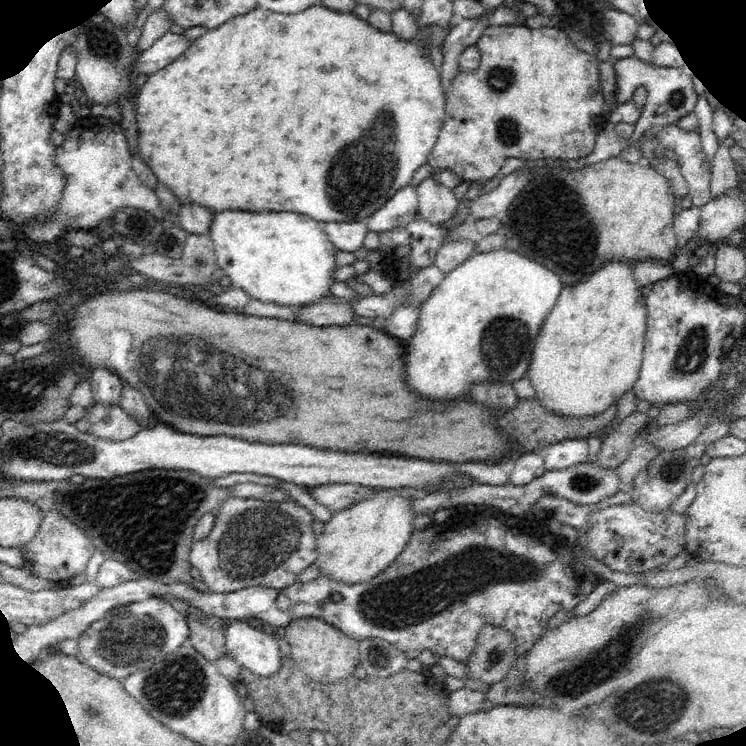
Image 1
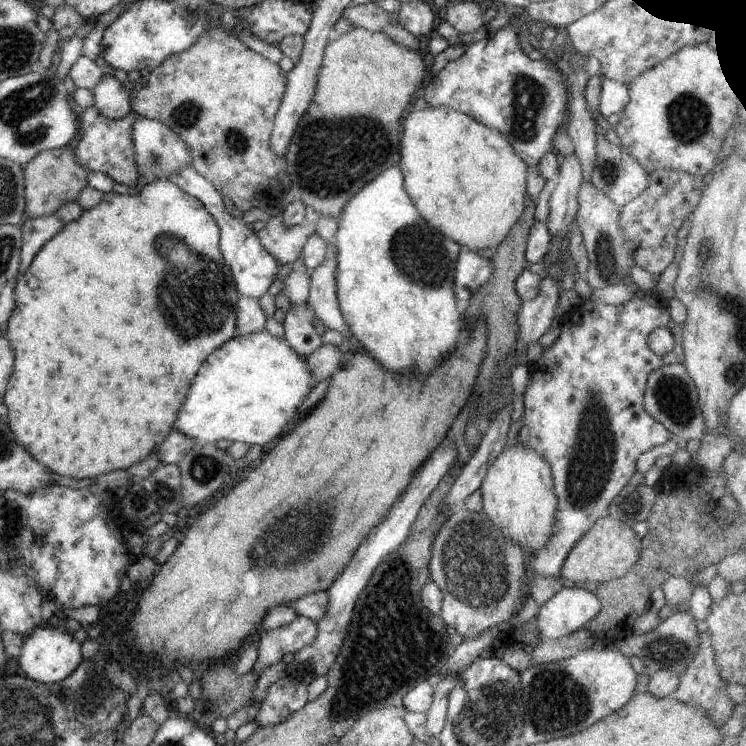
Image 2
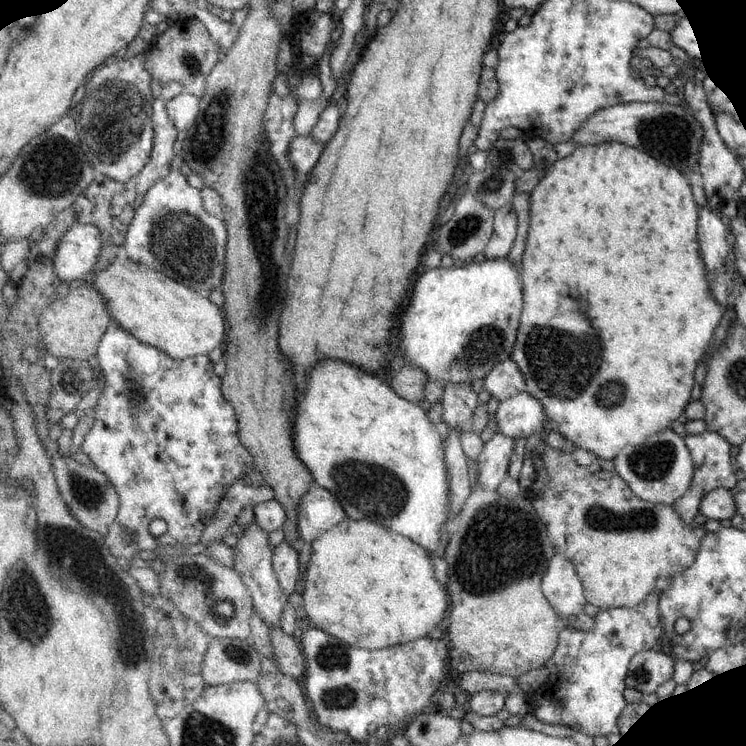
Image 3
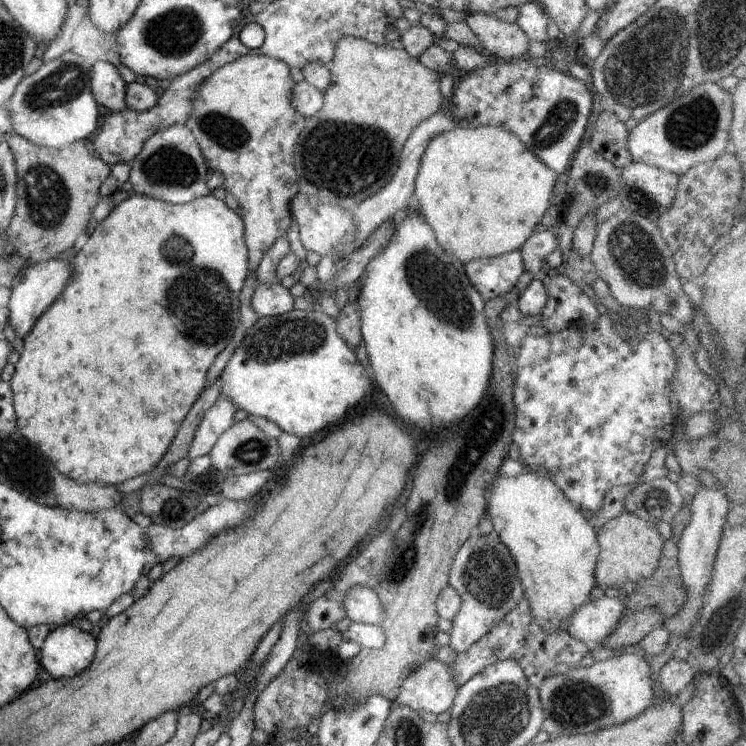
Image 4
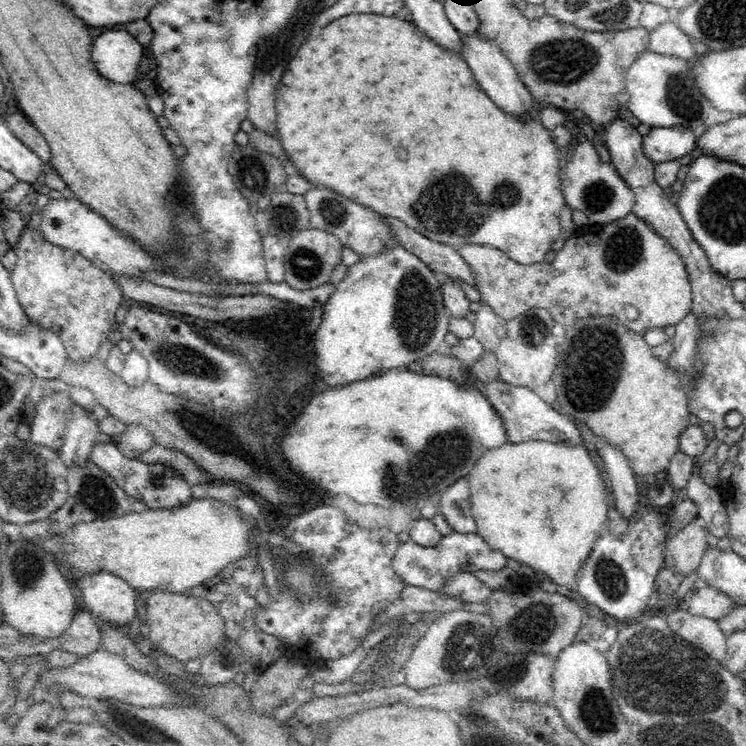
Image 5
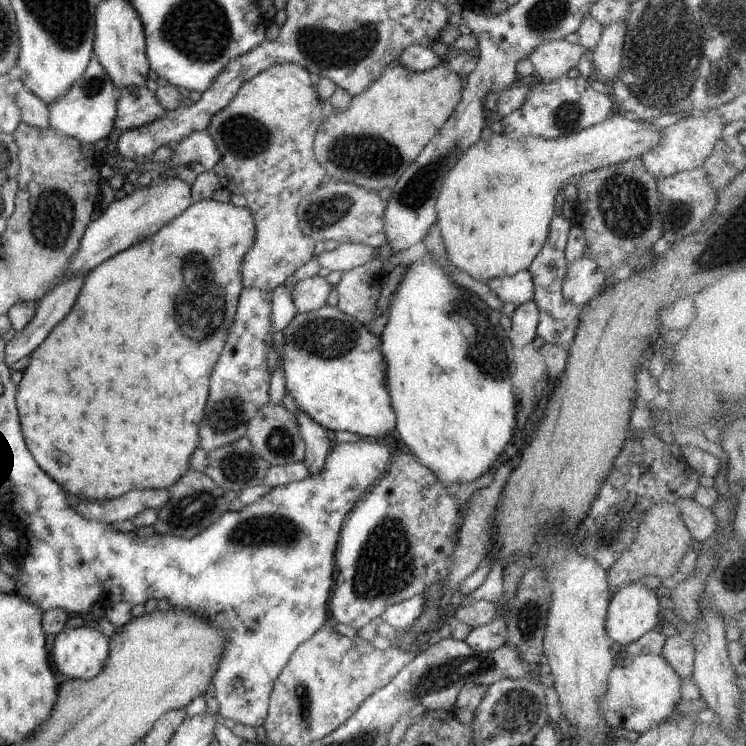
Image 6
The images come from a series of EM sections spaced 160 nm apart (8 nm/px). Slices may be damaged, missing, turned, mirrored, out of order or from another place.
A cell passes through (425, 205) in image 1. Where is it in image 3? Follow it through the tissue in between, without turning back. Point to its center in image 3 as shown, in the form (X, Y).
(493, 462)

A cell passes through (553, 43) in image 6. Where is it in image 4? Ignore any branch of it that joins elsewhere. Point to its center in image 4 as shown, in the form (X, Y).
(502, 40)

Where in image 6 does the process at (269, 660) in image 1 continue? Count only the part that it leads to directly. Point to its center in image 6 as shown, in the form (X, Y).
(634, 611)

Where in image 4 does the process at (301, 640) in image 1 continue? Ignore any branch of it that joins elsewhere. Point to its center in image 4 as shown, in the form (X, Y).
(629, 547)

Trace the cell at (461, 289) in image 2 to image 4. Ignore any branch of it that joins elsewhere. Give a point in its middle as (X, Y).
(491, 277)

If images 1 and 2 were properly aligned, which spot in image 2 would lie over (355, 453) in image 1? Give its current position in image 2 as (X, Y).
(434, 428)

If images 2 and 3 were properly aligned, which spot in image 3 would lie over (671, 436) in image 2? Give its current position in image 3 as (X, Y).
(79, 453)

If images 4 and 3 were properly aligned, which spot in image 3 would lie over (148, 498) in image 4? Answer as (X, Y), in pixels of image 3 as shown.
(516, 159)

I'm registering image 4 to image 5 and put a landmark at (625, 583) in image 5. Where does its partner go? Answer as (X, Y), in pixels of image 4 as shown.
(564, 107)

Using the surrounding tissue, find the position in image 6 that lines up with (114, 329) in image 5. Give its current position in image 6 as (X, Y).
(348, 634)

